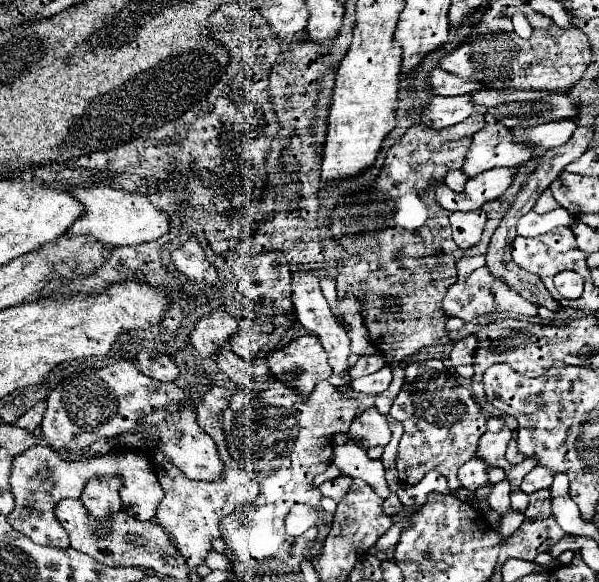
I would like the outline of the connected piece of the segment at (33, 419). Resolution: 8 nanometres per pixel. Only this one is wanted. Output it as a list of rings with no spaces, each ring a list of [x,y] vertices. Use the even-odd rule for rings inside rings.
[[[40,400],[38,404],[34,404],[34,406],[16,422],[16,426],[22,426],[22,428],[26,428],[28,432],[34,432],[36,426],[40,426],[40,422],[42,422],[44,410],[46,410],[46,400]]]

